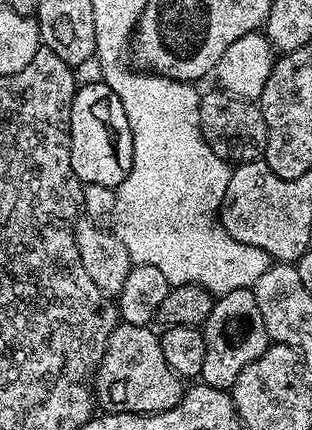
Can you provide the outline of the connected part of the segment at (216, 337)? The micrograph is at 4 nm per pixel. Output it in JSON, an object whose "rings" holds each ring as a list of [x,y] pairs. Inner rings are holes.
{"rings":[[[251,288],[230,290],[213,303],[210,318],[202,325],[206,342],[206,359],[202,362],[199,379],[211,388],[231,389],[232,383],[250,362],[268,349],[270,343],[262,310],[258,310],[256,293]]]}

